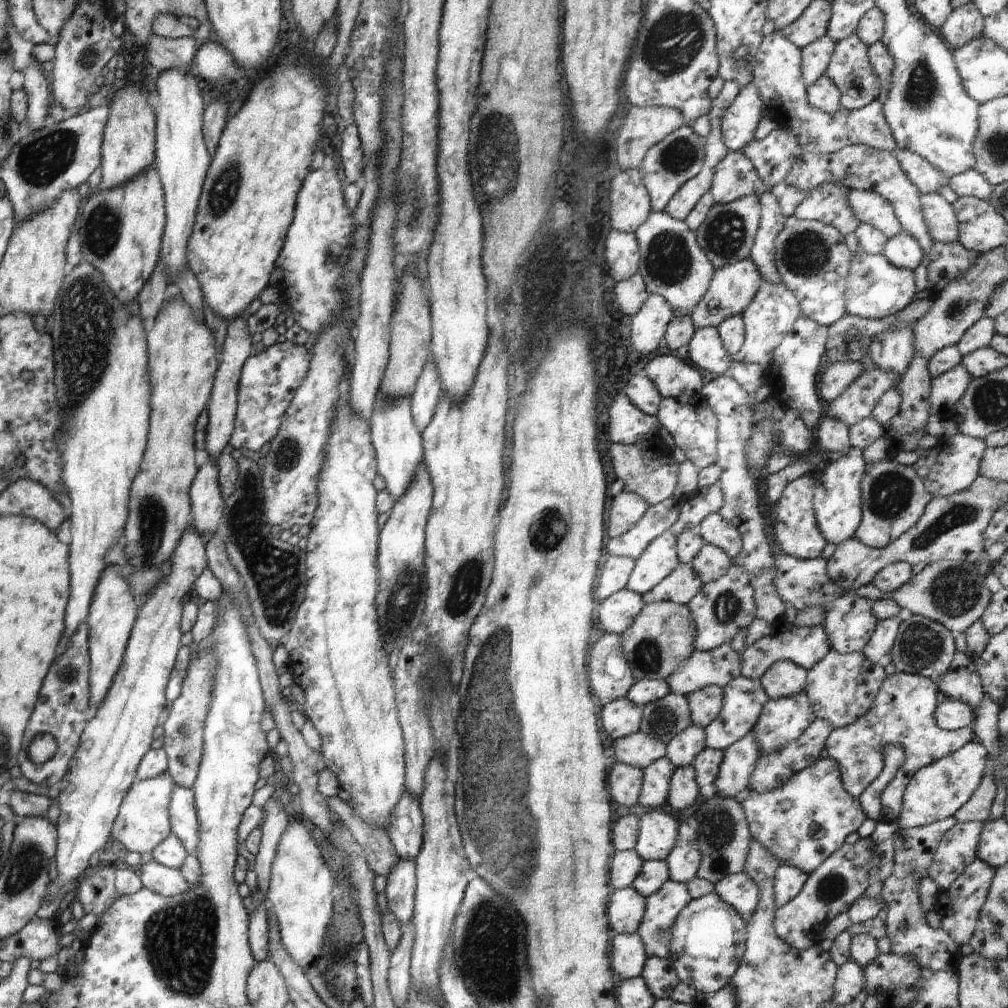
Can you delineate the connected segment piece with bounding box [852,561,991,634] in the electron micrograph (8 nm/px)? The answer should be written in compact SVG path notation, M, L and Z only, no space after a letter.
M941 561L927 565L920 574L912 576L904 586L892 593L882 593L876 586L869 583L867 586L852 590L857 596L868 601L880 601L882 599L892 600L900 609L906 608L912 615L921 615L935 622L946 626L953 634L966 633L966 630L975 624L988 607L991 598L991 592L985 585L985 577L988 571L980 569L976 563L967 561Z

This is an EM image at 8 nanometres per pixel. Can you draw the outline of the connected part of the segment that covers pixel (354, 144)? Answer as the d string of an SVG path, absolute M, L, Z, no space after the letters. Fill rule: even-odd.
M352 122L343 133L342 148L340 150L342 168L345 169L346 179L350 183L358 182L358 178L360 178L360 174L362 174L365 168L365 154L358 137L357 127Z

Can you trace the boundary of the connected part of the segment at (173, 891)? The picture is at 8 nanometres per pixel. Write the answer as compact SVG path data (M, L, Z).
M154 860L144 863L136 870L143 888L163 898L176 897L189 890L189 884L180 871L158 865Z

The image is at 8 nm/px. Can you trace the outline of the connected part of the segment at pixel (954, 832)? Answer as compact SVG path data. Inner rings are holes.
M957 822L950 828L934 852L927 874L940 889L947 890L977 858L983 824Z

